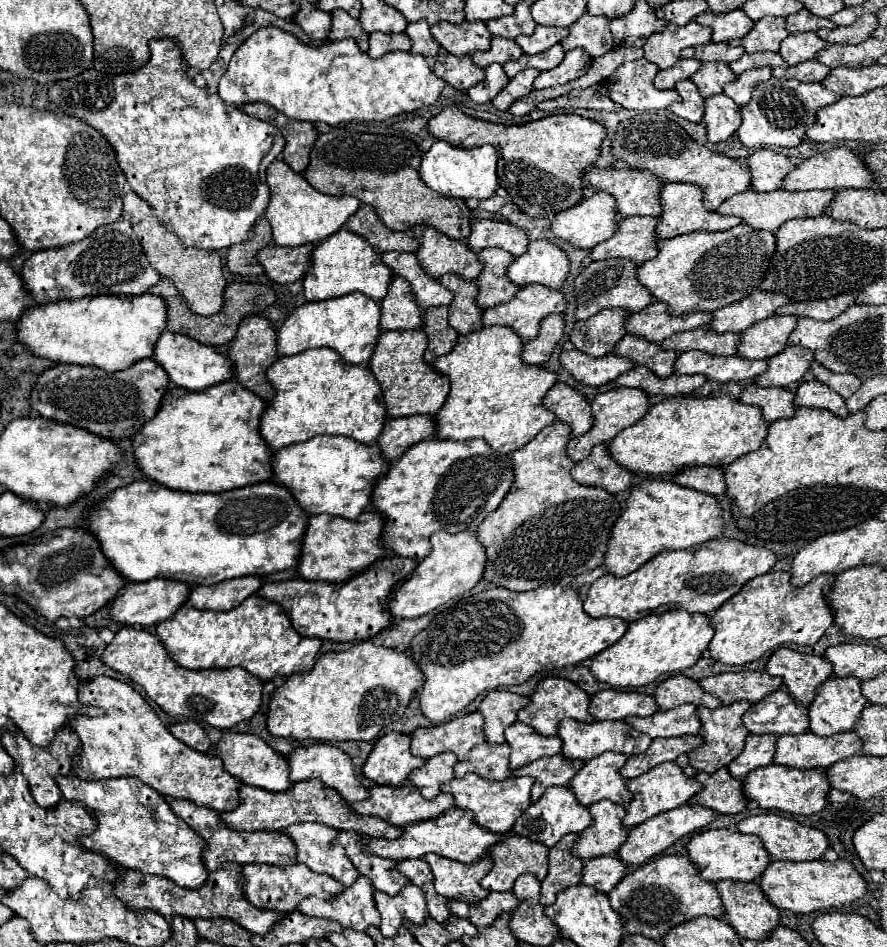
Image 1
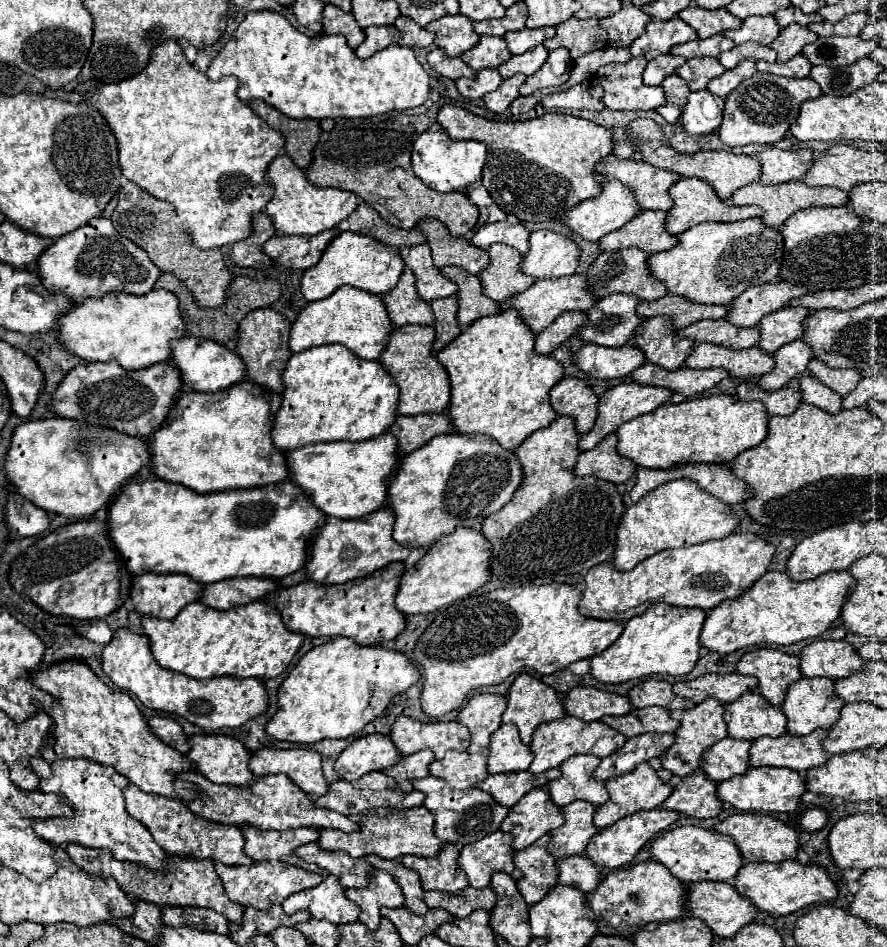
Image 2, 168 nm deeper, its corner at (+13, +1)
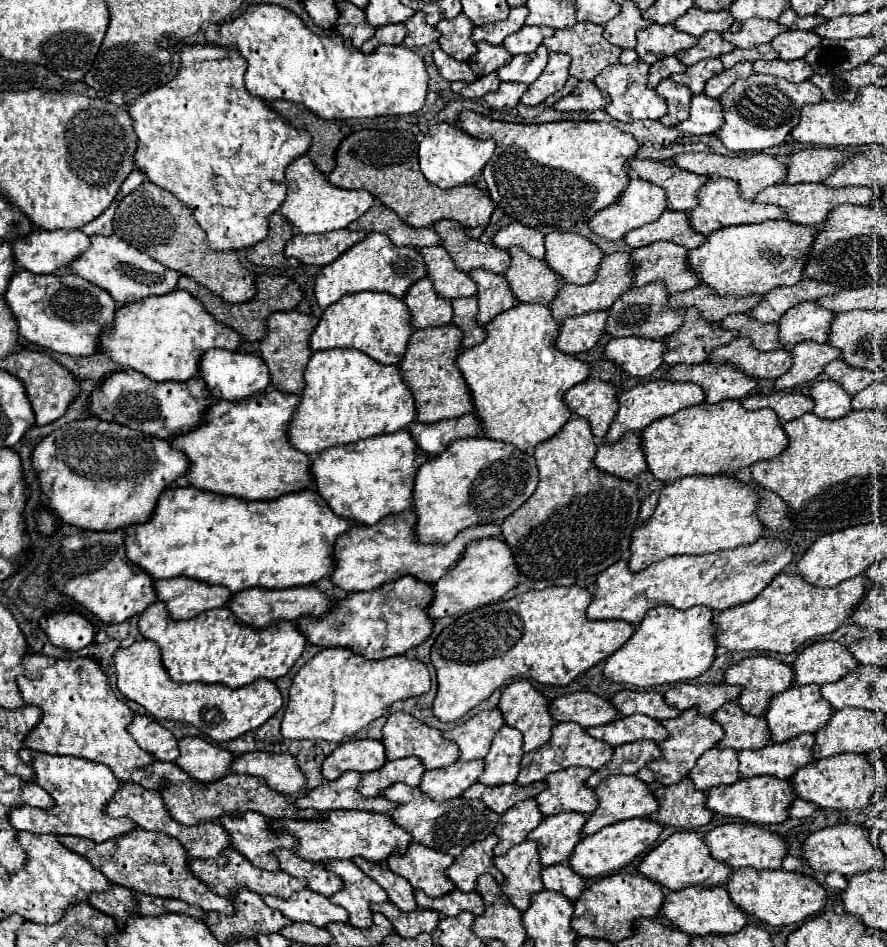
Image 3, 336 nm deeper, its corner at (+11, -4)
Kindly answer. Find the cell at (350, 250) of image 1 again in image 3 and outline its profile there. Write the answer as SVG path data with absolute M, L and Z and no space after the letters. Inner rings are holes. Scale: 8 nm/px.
M367 233L367 237L349 247L339 259L325 265L315 279L315 299L321 309L339 301L345 293L357 291L383 291L397 299L403 299L411 283L425 277L425 265L419 251L413 247L397 247L383 233Z

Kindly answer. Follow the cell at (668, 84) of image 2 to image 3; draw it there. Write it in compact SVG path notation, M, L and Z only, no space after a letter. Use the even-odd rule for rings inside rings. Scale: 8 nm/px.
M663 79L657 85L657 93L661 97L665 97L667 101L667 115L663 115L659 121L665 127L675 127L681 121L685 121L689 117L689 101L691 101L691 91L679 83L675 83L673 79Z

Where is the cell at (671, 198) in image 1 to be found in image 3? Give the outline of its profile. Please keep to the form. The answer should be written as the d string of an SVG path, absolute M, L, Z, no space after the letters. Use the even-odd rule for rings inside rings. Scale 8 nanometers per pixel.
M709 179L697 193L699 205L689 211L689 225L695 233L707 235L715 229L727 227L727 225L741 225L741 223L761 223L767 219L781 219L783 209L777 209L773 205L759 205L753 201L745 201L739 197L739 191L735 187L735 181L729 179Z

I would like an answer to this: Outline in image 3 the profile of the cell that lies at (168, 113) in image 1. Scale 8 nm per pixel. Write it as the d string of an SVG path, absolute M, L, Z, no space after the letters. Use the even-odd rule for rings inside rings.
M185 45L181 49L177 77L127 103L137 135L137 171L145 173L151 183L173 193L193 211L193 217L207 233L213 251L247 249L267 237L267 217L285 201L285 167L301 157L311 145L311 135L289 127L265 101L247 93L243 83L245 69L247 65L237 51L225 51L217 45Z

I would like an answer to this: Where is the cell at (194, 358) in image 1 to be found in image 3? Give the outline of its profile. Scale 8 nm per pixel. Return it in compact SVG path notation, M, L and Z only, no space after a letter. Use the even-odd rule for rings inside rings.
M209 349L207 353L203 353L199 359L199 377L205 381L209 393L215 399L227 399L227 401L239 401L263 393L271 385L269 369L259 355L227 349Z

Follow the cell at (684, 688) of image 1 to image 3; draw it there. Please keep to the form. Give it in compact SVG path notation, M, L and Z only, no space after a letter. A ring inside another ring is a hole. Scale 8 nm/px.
M619 691L619 693L615 693L611 703L619 709L621 715L643 713L643 715L649 715L659 721L681 715L681 711L667 705L663 695L657 691Z

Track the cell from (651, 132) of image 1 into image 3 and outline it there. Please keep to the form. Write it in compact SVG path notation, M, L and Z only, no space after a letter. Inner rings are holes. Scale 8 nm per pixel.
M685 153L681 157L673 157L671 161L673 161L673 165L677 165L683 171L691 171L691 173L705 175L705 177L725 177L725 179L735 181L739 185L739 195L743 199L753 199L755 193L785 179L785 165L779 159L775 159L771 155L763 155L763 153L739 155L739 157L723 157L723 155L715 155L715 153Z

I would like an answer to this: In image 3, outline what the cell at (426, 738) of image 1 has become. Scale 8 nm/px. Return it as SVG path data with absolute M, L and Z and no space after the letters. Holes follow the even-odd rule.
M393 713L389 715L385 727L383 727L383 745L389 761L403 759L403 757L419 757L425 765L425 769L437 769L437 767L447 767L459 759L459 745L455 741L449 741L443 737L439 729L433 729L419 719L411 717L409 713Z

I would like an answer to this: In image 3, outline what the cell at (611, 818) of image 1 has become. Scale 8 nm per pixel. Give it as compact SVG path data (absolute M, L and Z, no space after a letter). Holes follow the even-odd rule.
M565 811L559 815L545 817L541 825L529 833L527 839L533 839L539 845L543 867L569 861L575 851L575 845L583 839L581 829L585 821L587 817L583 813Z

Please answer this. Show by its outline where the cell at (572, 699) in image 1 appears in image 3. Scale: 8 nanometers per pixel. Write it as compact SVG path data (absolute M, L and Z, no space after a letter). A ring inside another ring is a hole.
M529 681L509 683L501 695L499 709L505 723L523 733L525 753L541 747L551 737L555 719L549 715L549 701Z

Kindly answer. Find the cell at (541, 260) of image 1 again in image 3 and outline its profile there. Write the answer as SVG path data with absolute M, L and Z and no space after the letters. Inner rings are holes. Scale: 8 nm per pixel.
M549 233L545 235L545 263L551 271L555 271L563 283L573 283L573 285L587 285L591 279L595 279L599 261L603 259L601 249L585 239L579 233Z

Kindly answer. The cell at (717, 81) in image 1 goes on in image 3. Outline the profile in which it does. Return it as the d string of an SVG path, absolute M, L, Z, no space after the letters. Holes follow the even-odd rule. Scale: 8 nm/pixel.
M705 59L705 61L699 61L697 65L687 67L685 73L675 75L671 79L675 83L681 83L681 85L689 87L693 95L699 95L699 93L703 93L705 83L719 73L723 73L723 63L719 59Z

